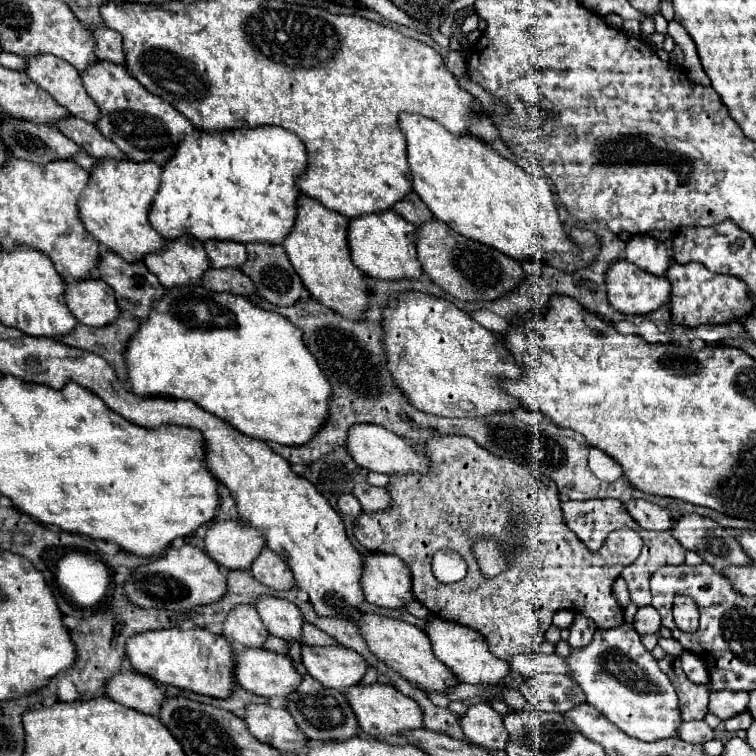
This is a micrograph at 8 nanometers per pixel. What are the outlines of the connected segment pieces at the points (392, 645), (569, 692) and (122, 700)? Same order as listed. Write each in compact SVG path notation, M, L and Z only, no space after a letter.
M364 614L358 622L358 628L362 630L370 650L384 660L390 668L400 672L406 680L410 680L414 686L418 686L424 692L438 692L444 694L452 690L458 684L458 678L452 670L446 668L446 664L440 664L432 652L432 642L428 640L426 632L420 628L394 620L394 618L384 618L376 614Z
M540 674L526 678L520 684L520 694L526 696L530 710L544 712L568 712L572 706L586 702L582 688L564 674Z
M120 672L116 678L108 680L106 688L110 700L150 716L160 714L160 704L166 698L156 682L138 672Z

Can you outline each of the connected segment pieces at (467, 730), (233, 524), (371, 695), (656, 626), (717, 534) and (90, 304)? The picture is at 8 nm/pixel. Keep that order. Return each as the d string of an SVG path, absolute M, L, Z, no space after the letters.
M478 702L468 708L468 712L460 718L464 736L486 748L486 750L504 750L508 742L508 730L504 730L502 716L488 704Z
M242 518L210 524L204 540L208 556L222 568L230 570L250 568L256 554L266 546L262 532Z
M356 684L348 690L344 690L344 694L346 694L352 710L356 712L360 728L378 740L386 740L390 736L396 736L396 734L402 734L408 730L424 728L420 706L412 698L400 694L394 686L386 686L386 684L362 686L362 684Z
M646 606L646 608L640 608L636 612L636 618L634 618L634 628L638 630L638 634L656 634L660 630L660 614L654 606Z
M686 514L674 522L672 536L686 548L702 556L704 562L722 570L728 566L752 564L744 550L740 548L736 536L728 534L712 518L700 514Z
M100 278L68 284L66 304L78 322L98 328L112 324L120 312L112 288L108 288L108 284L104 284Z

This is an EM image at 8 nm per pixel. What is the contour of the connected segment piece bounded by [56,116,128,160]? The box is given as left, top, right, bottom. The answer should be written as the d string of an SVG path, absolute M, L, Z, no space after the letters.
M70 116L66 120L60 120L60 124L56 124L56 128L68 136L70 140L74 140L78 146L82 146L90 156L94 158L114 158L114 160L128 160L128 156L124 152L120 152L120 148L116 148L116 144L112 140L108 140L106 136L102 136L98 132L98 128L90 122L84 122L76 116Z

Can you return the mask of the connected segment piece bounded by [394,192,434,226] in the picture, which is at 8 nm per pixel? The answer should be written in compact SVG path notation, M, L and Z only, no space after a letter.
M408 194L408 198L404 198L402 202L398 202L396 206L394 206L394 210L404 218L404 220L408 220L410 224L414 224L414 226L422 226L424 222L428 222L428 220L434 220L434 216L432 216L432 212L428 210L428 206L420 200L420 196L418 194Z

